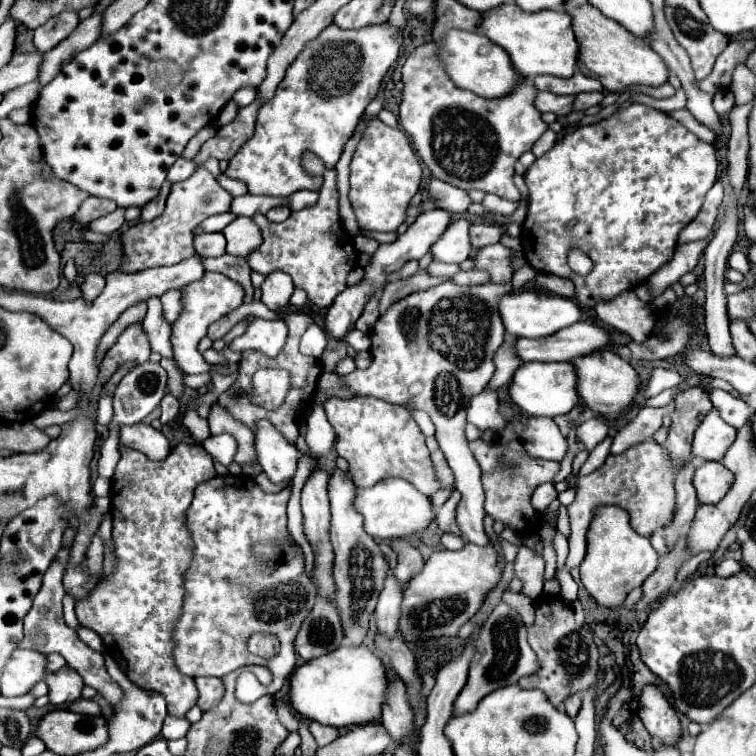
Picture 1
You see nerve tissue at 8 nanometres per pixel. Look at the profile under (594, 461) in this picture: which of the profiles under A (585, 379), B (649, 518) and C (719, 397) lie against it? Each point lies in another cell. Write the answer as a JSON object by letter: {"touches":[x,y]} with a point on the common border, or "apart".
{"A":"apart","B":{"touches":[595,469]},"C":"apart"}

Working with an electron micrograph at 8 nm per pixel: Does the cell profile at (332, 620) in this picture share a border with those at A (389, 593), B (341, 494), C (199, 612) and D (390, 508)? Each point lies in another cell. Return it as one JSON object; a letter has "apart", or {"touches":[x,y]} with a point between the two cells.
{"A":"apart","B":{"touches":[340,621]},"C":{"touches":[300,628]},"D":"apart"}

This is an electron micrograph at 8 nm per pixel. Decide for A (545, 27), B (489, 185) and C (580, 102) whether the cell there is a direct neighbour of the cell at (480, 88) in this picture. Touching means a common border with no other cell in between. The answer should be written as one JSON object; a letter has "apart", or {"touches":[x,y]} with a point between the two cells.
{"A":{"touches":[507,54]},"B":{"touches":[466,88]},"C":"apart"}

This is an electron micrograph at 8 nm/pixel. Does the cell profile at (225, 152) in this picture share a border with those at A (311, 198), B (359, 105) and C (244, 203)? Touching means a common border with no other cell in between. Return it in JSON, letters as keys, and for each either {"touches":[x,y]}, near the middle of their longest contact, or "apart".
{"A":"apart","B":{"touches":[248,138]},"C":"apart"}

